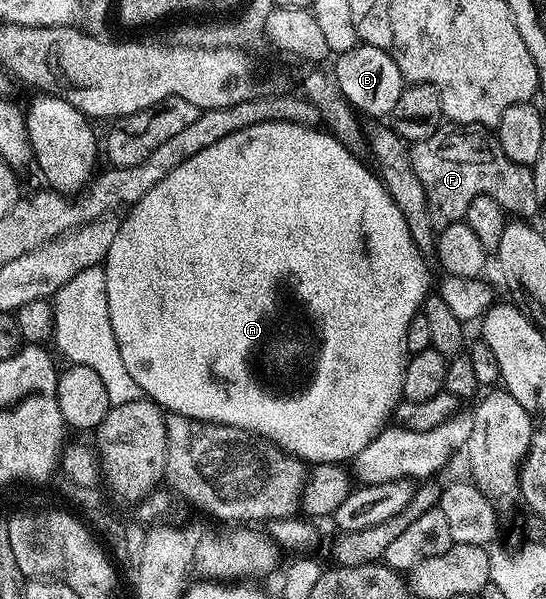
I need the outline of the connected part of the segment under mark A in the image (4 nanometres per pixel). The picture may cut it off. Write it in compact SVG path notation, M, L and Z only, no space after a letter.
M262 122L262 123L256 123L256 125L255 125L255 126L252 126L252 127L245 127L245 128L244 128L244 130L240 130L240 131L236 131L236 132L235 132L235 133L234 133L234 134L230 134L230 135L226 135L226 136L225 136L225 137L224 137L224 139L220 139L220 140L219 140L219 141L218 141L218 142L216 142L216 143L214 143L214 144L212 144L212 146L210 146L210 147L206 147L206 148L204 148L204 149L203 149L203 150L202 150L202 151L197 151L197 152L196 152L196 155L192 155L192 157L191 157L191 158L186 158L186 159L184 159L184 161L183 161L183 162L182 162L182 163L180 163L180 165L179 165L179 166L178 166L178 167L176 167L176 168L175 168L175 169L174 169L174 170L172 170L172 171L169 171L169 172L168 172L168 175L165 175L165 177L164 177L164 179L161 179L161 180L160 180L160 181L159 181L159 182L158 182L158 183L156 183L156 187L152 187L152 188L151 188L151 189L149 189L149 190L148 190L148 192L147 192L147 193L146 193L146 194L144 194L144 196L143 196L143 197L141 197L141 198L140 198L140 199L139 199L139 200L138 200L138 202L137 202L137 203L136 203L136 204L135 204L135 205L131 205L131 206L129 206L129 209L128 209L128 212L127 212L127 213L130 213L130 214L128 214L128 215L127 215L127 217L126 217L126 218L125 218L125 217L124 217L124 216L123 216L123 217L122 217L122 218L121 218L121 221L120 221L120 224L119 224L119 226L118 226L118 230L117 230L117 231L116 231L116 239L112 239L112 247L108 247L108 255L107 255L107 256L106 256L106 259L105 259L105 262L104 262L104 268L105 268L105 271L106 271L106 290L107 290L107 291L108 291L108 315L109 315L109 316L110 316L110 318L111 318L111 319L112 319L112 331L113 331L113 332L114 332L114 334L115 334L115 335L116 335L116 343L117 343L117 344L118 344L118 346L119 346L119 347L120 347L120 355L121 355L121 356L122 356L122 357L123 357L123 358L124 358L124 367L128 367L128 375L132 375L132 379L136 379L136 383L137 383L137 384L138 384L138 386L140 386L140 388L142 388L142 392L143 392L143 394L145 394L145 396L146 396L146 397L147 397L147 398L149 398L149 400L151 400L151 401L153 401L153 402L154 402L154 404L155 404L155 405L157 405L157 406L159 406L159 407L161 407L161 408L162 408L162 409L163 409L163 410L166 410L166 411L169 411L169 412L170 412L170 413L179 413L179 414L180 414L180 415L184 415L184 416L185 416L185 417L191 417L191 418L192 418L192 419L196 419L196 420L197 420L197 421L211 421L211 422L212 422L212 423L216 423L216 424L217 424L217 425L234 425L234 426L236 426L236 428L237 428L237 429L246 429L246 430L247 430L247 431L249 431L249 433L255 433L255 435L257 435L257 436L258 436L258 437L262 437L262 438L263 438L263 439L265 439L265 441L270 441L270 442L271 442L271 443L273 443L273 445L279 445L279 446L280 446L280 448L282 448L282 450L284 450L284 452L285 452L285 453L291 453L291 455L293 455L293 456L294 456L294 457L296 457L296 458L298 458L298 460L299 460L299 461L301 461L301 462L303 462L303 463L346 463L346 462L349 462L349 461L350 461L350 460L351 460L351 459L352 459L352 458L354 458L354 456L356 456L356 454L358 454L358 453L359 453L359 452L360 452L360 451L364 451L364 447L368 447L368 443L372 443L372 439L373 439L373 438L374 438L374 437L375 437L375 436L376 436L376 435L377 435L377 434L378 434L378 433L380 433L380 432L382 432L382 430L383 430L383 429L385 429L385 428L387 428L387 425L388 425L388 422L389 422L389 421L390 421L390 420L391 420L391 417L392 417L392 414L393 414L393 413L394 413L394 412L395 412L395 409L396 409L396 408L397 408L397 406L398 406L398 404L399 404L399 402L400 402L400 401L402 401L402 400L403 400L403 395L402 395L402 370L403 370L403 368L404 368L404 366L405 366L405 364L406 364L406 362L407 362L407 360L408 360L408 354L407 354L407 352L406 352L406 328L407 328L407 327L408 327L408 323L409 323L409 322L410 322L410 320L411 320L411 319L413 319L413 318L414 318L414 317L415 317L415 315L417 315L417 313L418 313L418 312L419 312L419 311L420 311L420 310L421 310L421 307L422 307L422 302L423 302L423 301L425 301L425 300L426 300L426 298L427 298L427 296L428 296L428 294L429 294L429 293L430 293L430 292L431 292L431 289L432 289L432 283L431 283L431 287L430 287L430 269L429 269L429 267L428 267L428 266L426 266L426 260L427 260L427 258L426 258L426 257L425 257L425 256L424 256L424 254L423 254L423 253L422 253L422 252L421 252L421 250L420 250L420 249L418 249L418 247L417 247L417 245L416 245L416 243L415 243L415 242L414 242L414 241L413 241L413 239L412 239L412 235L410 235L410 234L409 234L409 231L408 231L408 224L406 224L406 223L405 223L405 221L404 221L404 215L402 215L402 214L401 214L401 213L400 213L400 208L399 208L399 207L398 207L398 206L397 206L397 205L396 205L396 203L394 203L394 202L393 202L393 199L392 199L392 195L390 195L390 194L389 194L389 193L388 193L388 191L387 191L387 190L386 190L386 189L385 189L385 187L384 187L384 186L383 186L383 185L382 185L382 179L381 179L381 177L379 177L379 176L378 176L378 174L377 174L377 172L375 172L375 170L374 170L374 169L373 169L373 168L371 168L371 166L370 166L370 165L369 165L369 164L367 164L367 165L368 165L368 166L366 166L366 165L362 165L362 164L366 164L366 163L363 163L363 162L362 162L362 161L361 161L361 160L359 160L359 158L356 158L356 157L353 157L353 156L352 156L352 155L351 155L351 153L349 153L349 152L348 152L348 151L347 151L347 150L346 150L346 149L345 149L345 148L344 148L344 146L342 146L342 145L341 145L341 143L339 143L339 142L338 142L338 141L337 141L337 140L336 140L336 138L335 138L335 137L333 137L333 135L331 135L331 134L330 134L330 133L327 133L327 132L325 132L325 131L323 131L323 130L322 130L322 129L321 129L321 128L318 128L318 127L317 127L317 128L310 128L310 127L308 127L308 126L298 126L298 125L297 125L297 124L296 124L296 123L290 123L290 122Z

